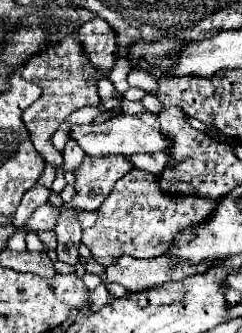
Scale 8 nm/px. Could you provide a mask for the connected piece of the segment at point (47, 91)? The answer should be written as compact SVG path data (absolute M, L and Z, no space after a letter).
M64 36L44 52L32 56L32 60L28 60L28 64L24 64L22 68L24 80L34 82L42 88L42 96L30 108L24 110L24 116L22 116L24 124L28 128L28 134L30 134L30 140L34 142L36 152L56 168L62 164L62 154L52 146L52 134L74 110L82 106L96 106L100 102L92 70L94 70L92 64L88 64L82 52L82 44L72 36Z

